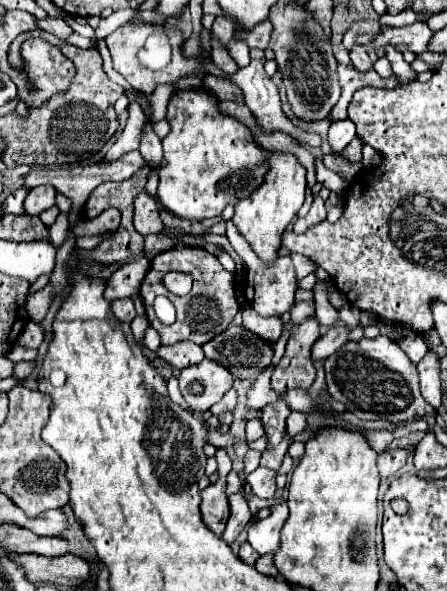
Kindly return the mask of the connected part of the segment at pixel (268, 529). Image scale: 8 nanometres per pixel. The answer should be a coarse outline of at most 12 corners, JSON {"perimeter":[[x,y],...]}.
{"perimeter":[[275,504],[271,516],[249,526],[247,542],[261,554],[279,550],[279,532],[287,504]]}

